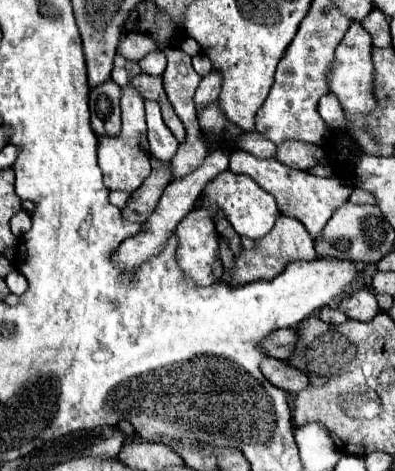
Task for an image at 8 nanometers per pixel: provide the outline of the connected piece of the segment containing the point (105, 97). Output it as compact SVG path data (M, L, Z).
M114 81L90 91L92 131L98 137L118 137L120 133L120 91Z

